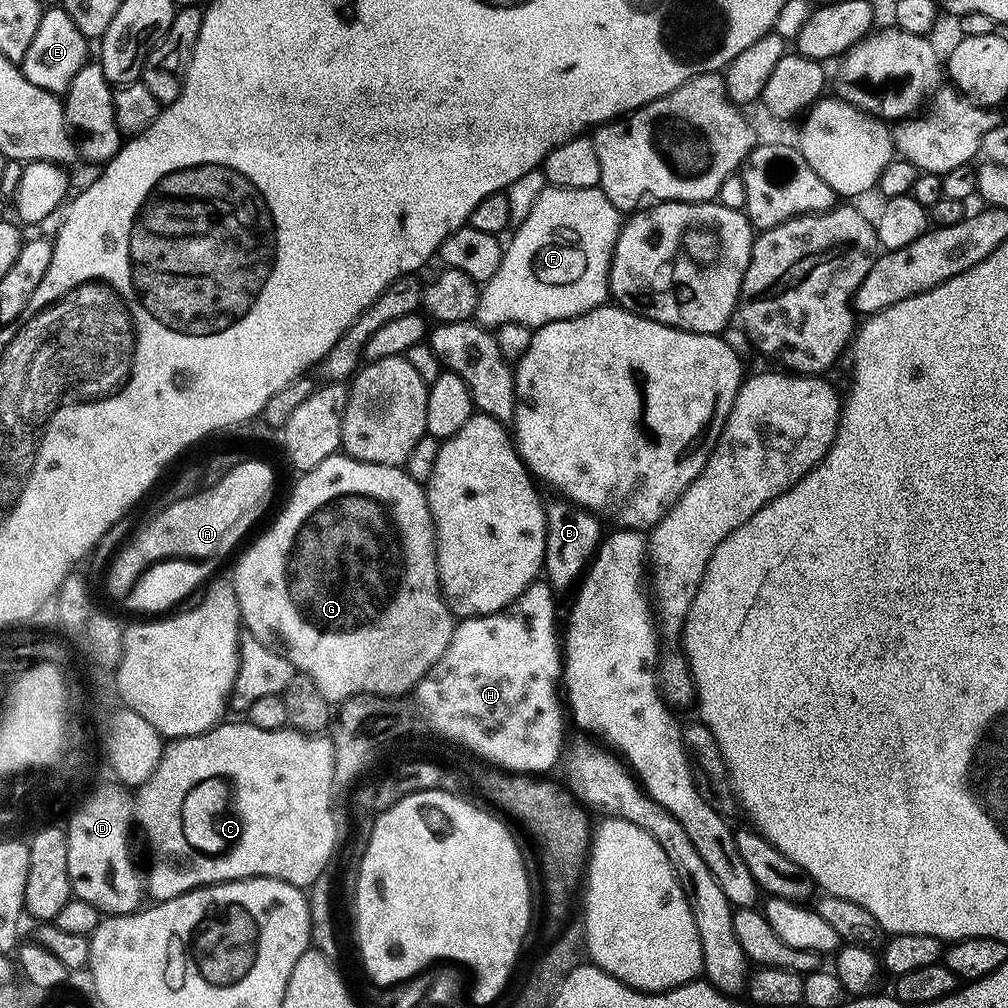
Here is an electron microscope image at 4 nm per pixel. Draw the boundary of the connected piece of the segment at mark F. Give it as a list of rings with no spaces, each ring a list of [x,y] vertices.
[[[545,186],[530,207],[524,220],[515,225],[512,241],[507,241],[498,274],[480,289],[480,305],[475,323],[496,330],[504,323],[520,323],[535,330],[543,324],[580,316],[609,299],[608,275],[612,269],[612,252],[620,233],[622,213],[599,188],[554,188]]]

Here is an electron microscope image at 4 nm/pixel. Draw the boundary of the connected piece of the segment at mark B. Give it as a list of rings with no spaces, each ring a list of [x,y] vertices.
[[[552,498],[556,500],[543,501],[544,525],[546,526],[546,542],[544,543],[543,575],[553,589],[568,588],[579,581],[591,565],[597,548],[600,546],[602,531],[600,532],[601,517],[593,516],[591,512],[579,508],[570,500]]]

